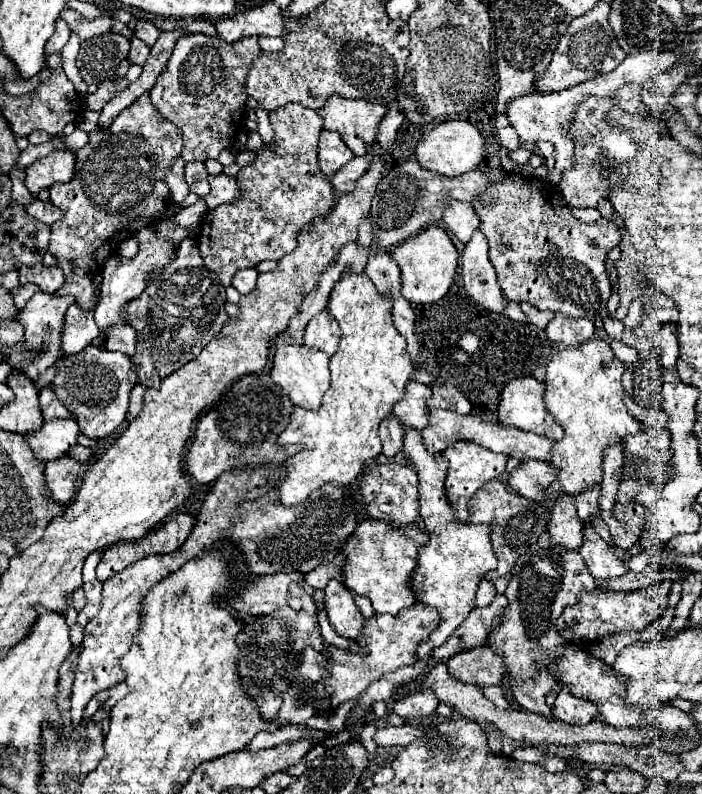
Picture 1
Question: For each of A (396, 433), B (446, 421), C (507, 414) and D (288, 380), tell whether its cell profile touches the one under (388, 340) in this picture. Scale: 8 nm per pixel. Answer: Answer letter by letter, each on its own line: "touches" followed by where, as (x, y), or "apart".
A: touches (379, 433)
B: apart
C: apart
D: touches (323, 393)

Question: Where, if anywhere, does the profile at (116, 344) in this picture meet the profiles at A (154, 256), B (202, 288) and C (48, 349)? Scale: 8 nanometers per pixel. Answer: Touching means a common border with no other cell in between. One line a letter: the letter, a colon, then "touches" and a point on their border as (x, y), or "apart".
A: touches (111, 325)
B: touches (135, 334)
C: apart

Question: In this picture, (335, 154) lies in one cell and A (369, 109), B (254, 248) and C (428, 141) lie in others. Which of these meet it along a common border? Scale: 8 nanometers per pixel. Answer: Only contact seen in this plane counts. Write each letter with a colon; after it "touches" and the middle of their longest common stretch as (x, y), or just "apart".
A: touches (342, 139)
B: touches (317, 155)
C: apart

